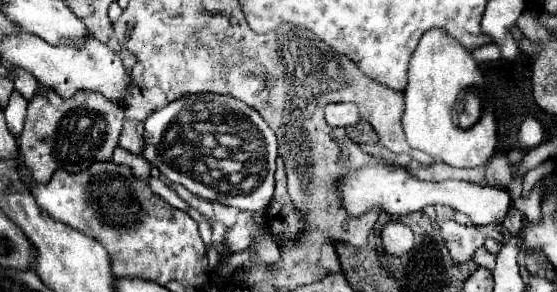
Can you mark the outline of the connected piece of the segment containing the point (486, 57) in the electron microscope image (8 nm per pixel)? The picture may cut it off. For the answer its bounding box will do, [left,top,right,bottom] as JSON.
[471,44,499,62]

